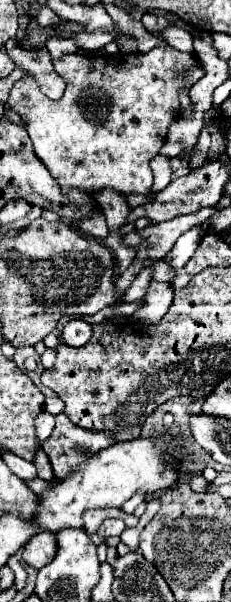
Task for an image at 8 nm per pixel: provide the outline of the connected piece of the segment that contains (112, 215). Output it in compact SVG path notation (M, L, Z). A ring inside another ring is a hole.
M95 190L93 198L103 208L107 226L109 226L109 236L103 242L115 252L117 262L119 262L119 274L123 274L135 256L133 250L125 250L125 246L121 246L123 234L119 232L127 224L127 216L131 210L127 204L127 196L117 194L117 190Z

